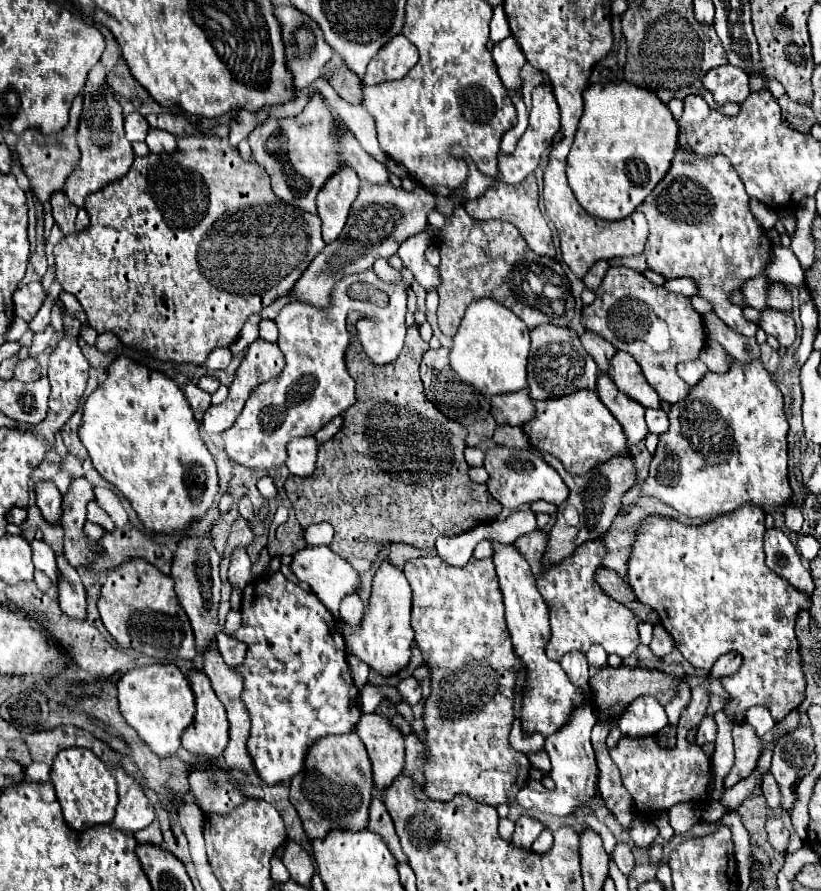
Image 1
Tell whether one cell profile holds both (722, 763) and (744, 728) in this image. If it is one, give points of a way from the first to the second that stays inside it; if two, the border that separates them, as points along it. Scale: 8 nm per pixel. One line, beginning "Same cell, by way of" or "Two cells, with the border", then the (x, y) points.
Two cells, with the border (725, 788), (723, 786), (724, 777), (726, 777), (726, 775), (730, 773), (735, 761), (733, 737), (731, 734), (735, 723)

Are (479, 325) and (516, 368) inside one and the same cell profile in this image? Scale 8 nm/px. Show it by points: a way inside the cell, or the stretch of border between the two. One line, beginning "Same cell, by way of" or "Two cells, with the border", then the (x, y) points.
Same cell, by way of (496, 349)

